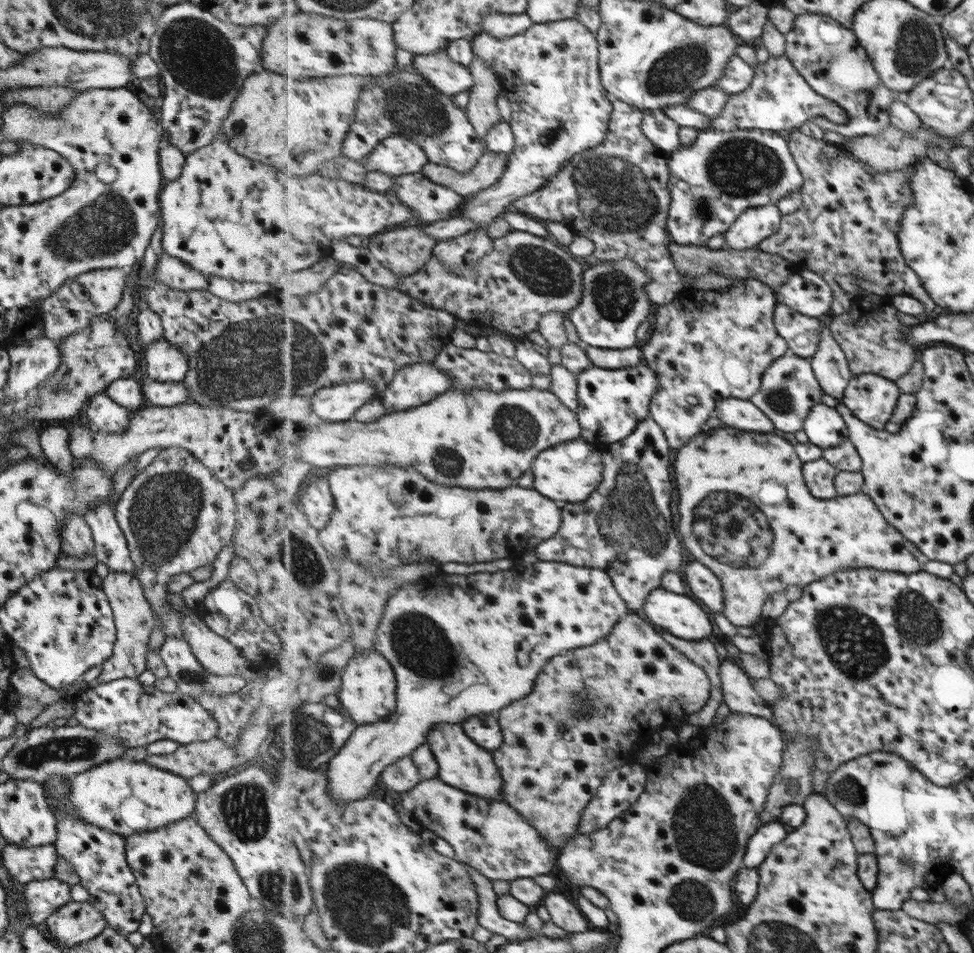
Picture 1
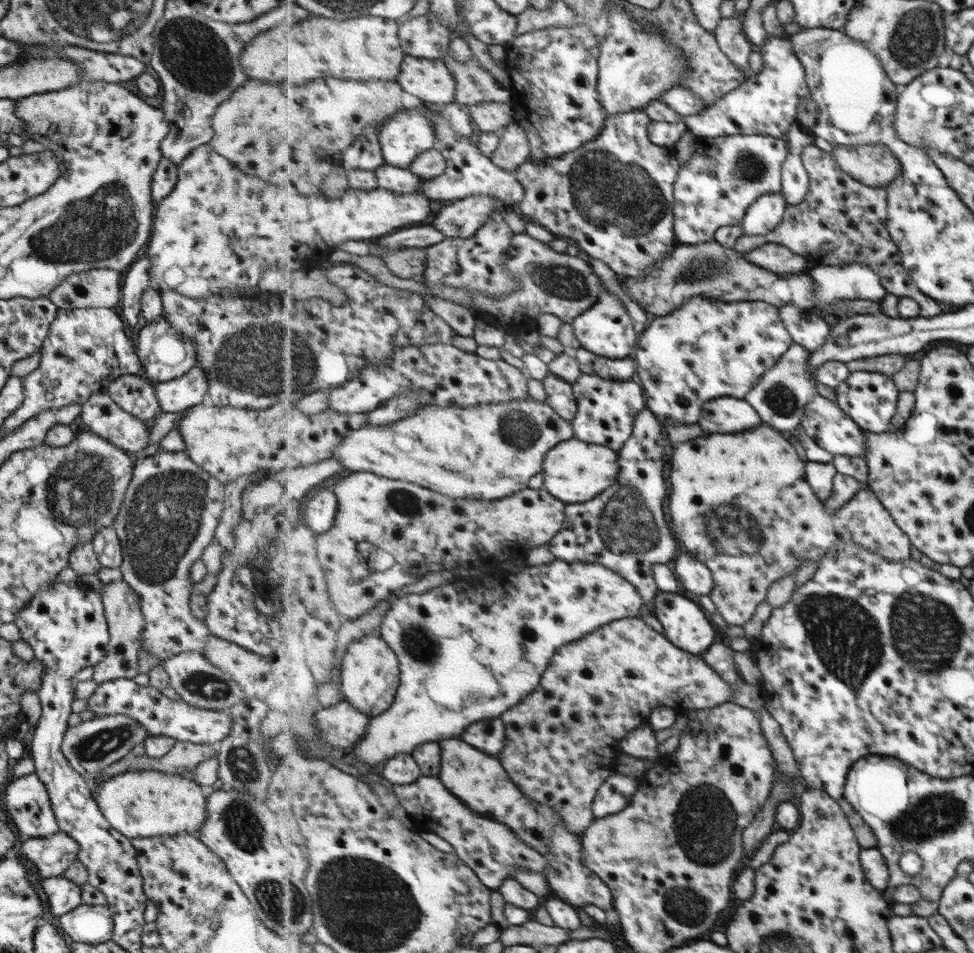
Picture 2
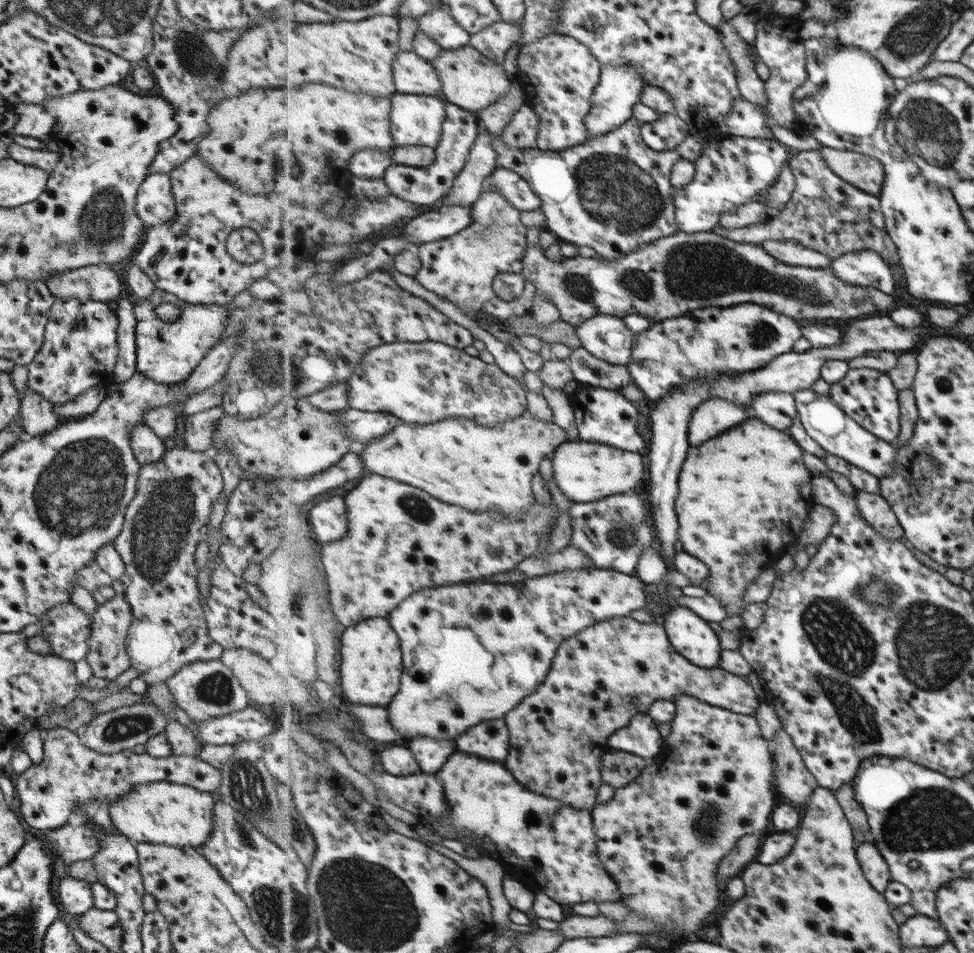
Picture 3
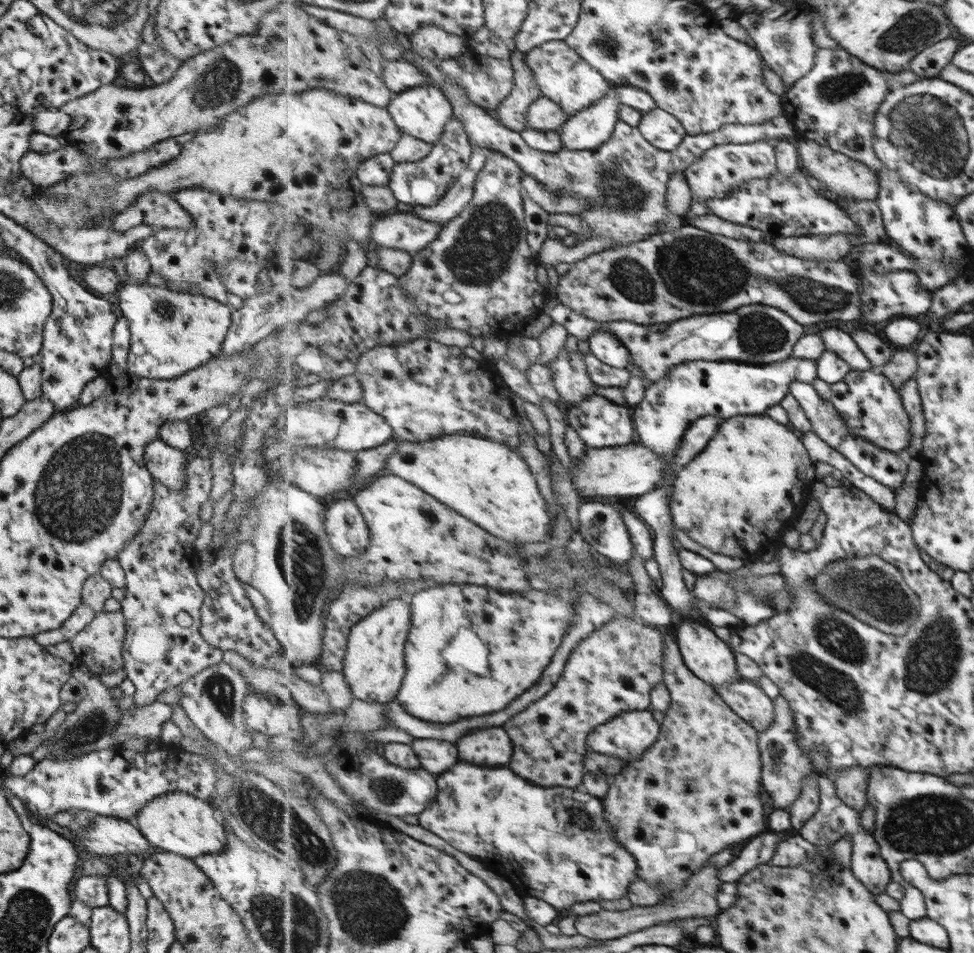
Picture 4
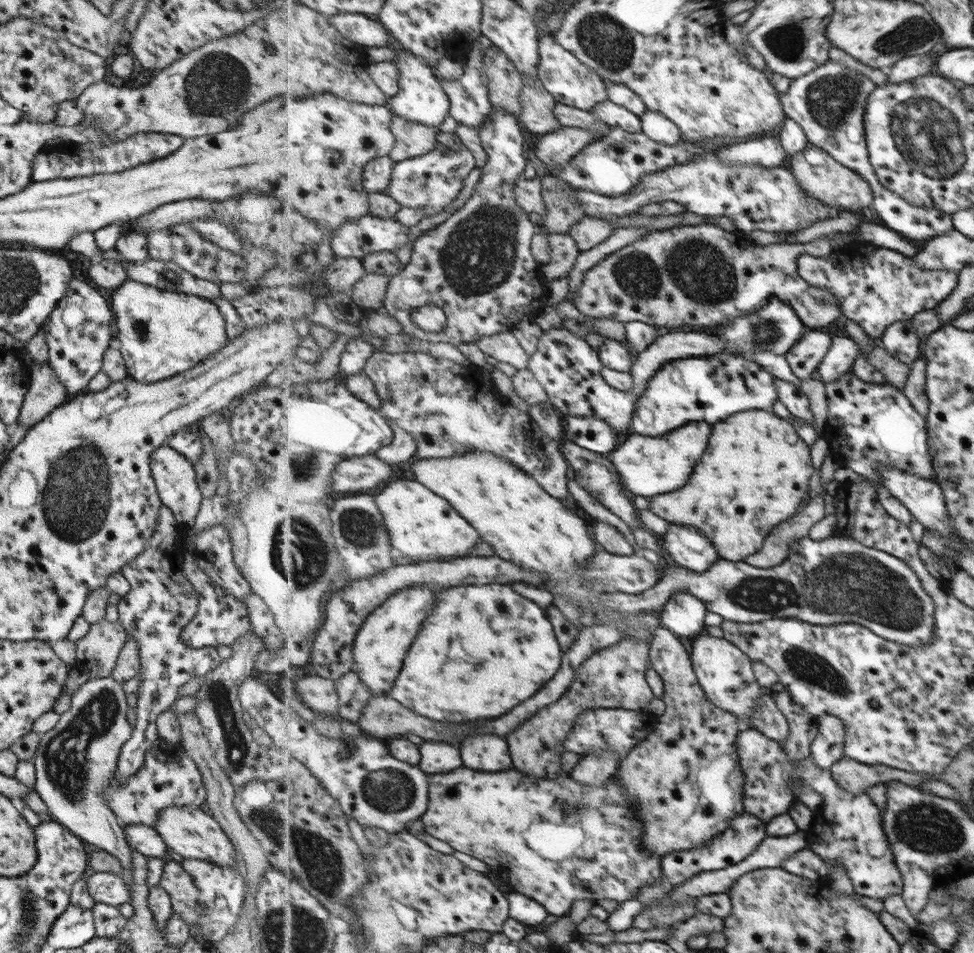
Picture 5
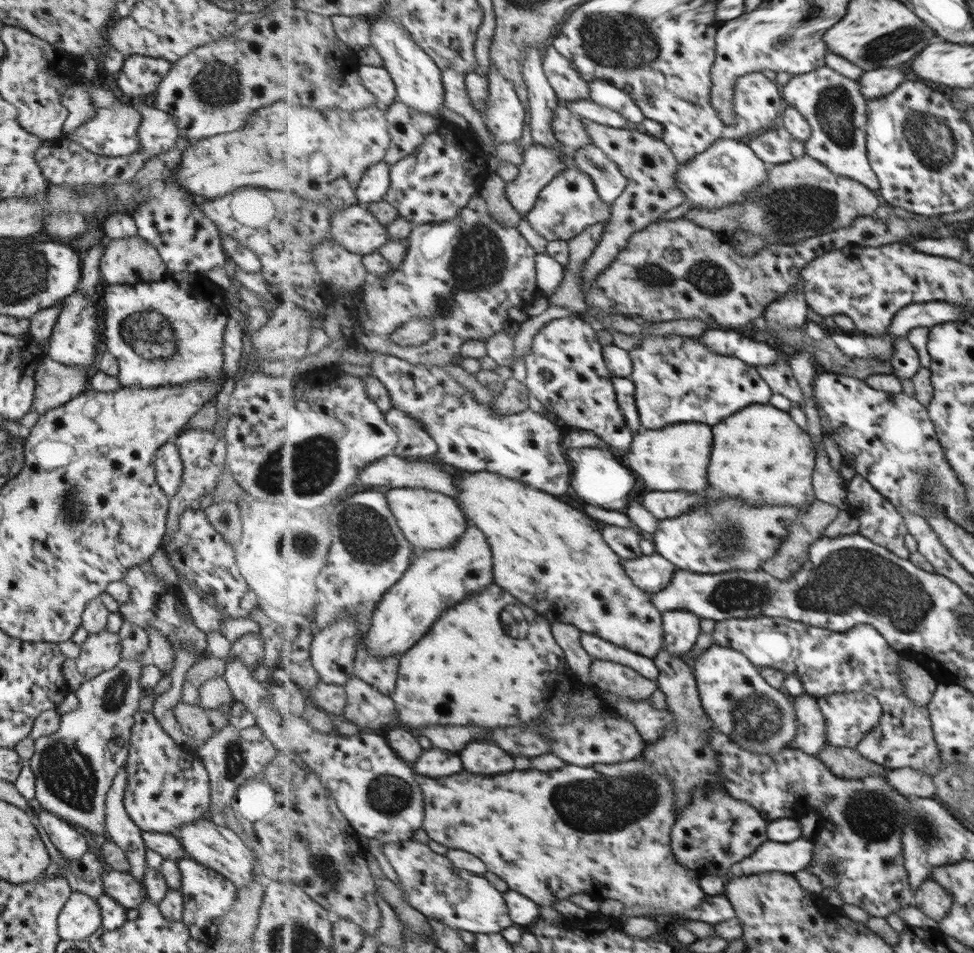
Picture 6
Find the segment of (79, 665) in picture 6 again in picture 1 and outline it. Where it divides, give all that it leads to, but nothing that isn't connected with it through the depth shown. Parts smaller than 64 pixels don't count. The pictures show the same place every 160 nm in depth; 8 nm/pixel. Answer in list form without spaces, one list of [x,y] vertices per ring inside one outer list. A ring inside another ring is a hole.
[[[107,571],[101,584],[112,611],[116,633],[112,653],[99,665],[97,685],[118,678],[136,679],[146,669],[147,642],[154,619],[151,607],[144,597],[140,582],[132,573]]]

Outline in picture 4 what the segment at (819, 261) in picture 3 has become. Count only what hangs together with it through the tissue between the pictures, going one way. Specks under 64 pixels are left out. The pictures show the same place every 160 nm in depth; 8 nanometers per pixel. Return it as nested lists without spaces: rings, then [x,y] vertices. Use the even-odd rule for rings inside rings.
[[[845,233],[802,236],[789,234],[786,237],[778,234],[774,239],[774,245],[787,254],[814,261],[822,261],[823,259],[841,261],[854,247]]]

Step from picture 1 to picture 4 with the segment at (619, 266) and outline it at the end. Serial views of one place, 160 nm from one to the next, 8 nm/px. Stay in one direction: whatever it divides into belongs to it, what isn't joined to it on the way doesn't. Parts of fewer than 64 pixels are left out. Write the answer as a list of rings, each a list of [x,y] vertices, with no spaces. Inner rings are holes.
[[[599,329],[587,342],[592,354],[608,366],[619,369],[633,368],[632,355],[627,346],[609,329]]]

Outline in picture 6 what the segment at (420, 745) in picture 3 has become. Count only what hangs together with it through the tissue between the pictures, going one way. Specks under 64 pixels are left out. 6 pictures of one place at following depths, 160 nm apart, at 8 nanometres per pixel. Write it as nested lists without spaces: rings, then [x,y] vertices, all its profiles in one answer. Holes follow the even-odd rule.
[[[433,748],[427,752],[424,751],[422,757],[414,763],[414,770],[430,778],[441,778],[441,776],[451,776],[461,772],[463,762],[453,752]]]

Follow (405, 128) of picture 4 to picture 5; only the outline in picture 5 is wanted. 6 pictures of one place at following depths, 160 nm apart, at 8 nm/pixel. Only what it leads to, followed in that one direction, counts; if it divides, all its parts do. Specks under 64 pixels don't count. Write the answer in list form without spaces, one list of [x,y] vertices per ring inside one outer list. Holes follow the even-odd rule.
[[[401,46],[393,47],[393,49],[396,53],[394,63],[400,70],[400,89],[392,97],[393,113],[418,122],[417,124],[423,124],[423,126],[439,130],[441,124],[445,122],[445,118],[451,115],[452,102],[440,78],[437,76],[437,72],[415,53],[403,49]]]

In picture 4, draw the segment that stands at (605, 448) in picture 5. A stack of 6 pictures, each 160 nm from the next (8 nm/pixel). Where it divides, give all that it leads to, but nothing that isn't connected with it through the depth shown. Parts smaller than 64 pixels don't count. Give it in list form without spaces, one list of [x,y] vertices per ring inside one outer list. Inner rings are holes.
[[[593,396],[585,399],[583,403],[574,407],[569,407],[566,422],[570,423],[583,439],[587,447],[607,448],[613,446],[623,446],[633,442],[635,436],[635,425],[632,417],[633,407],[628,405],[619,406],[603,398],[603,396]]]

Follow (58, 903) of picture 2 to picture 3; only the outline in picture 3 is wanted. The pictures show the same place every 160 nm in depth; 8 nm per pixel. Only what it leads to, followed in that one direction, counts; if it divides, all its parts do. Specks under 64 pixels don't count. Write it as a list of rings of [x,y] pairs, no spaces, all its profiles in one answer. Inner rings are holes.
[[[64,877],[58,883],[59,902],[67,914],[79,915],[92,907],[90,884]]]

